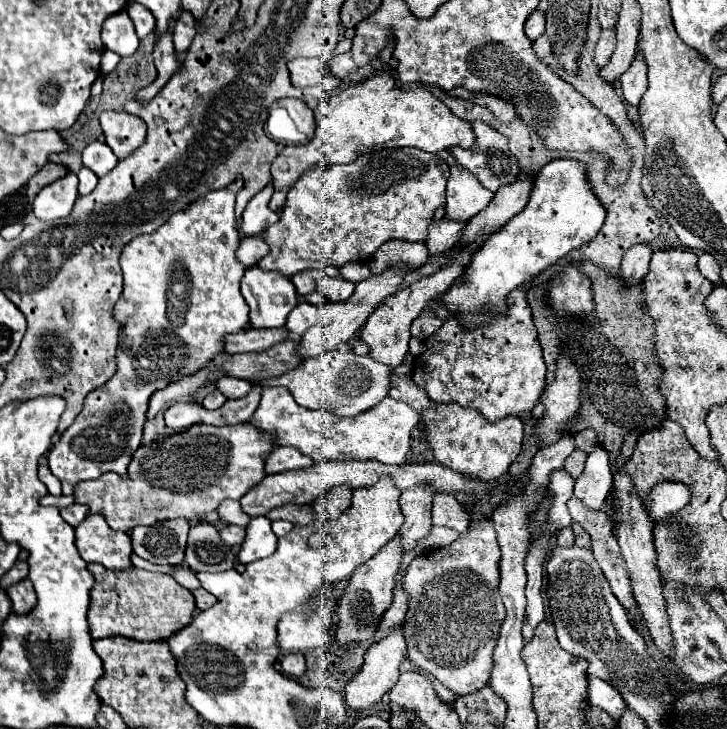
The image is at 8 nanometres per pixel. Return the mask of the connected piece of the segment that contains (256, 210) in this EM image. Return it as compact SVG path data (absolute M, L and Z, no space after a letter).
M267 185L261 193L257 193L245 207L243 211L243 221L241 221L241 233L245 237L253 237L263 233L263 229L269 227L269 223L277 221L277 213L267 207L269 199L273 195L273 185Z

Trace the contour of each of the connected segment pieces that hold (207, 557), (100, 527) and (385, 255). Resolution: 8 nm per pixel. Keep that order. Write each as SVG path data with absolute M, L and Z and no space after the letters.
M195 523L189 529L189 541L185 551L185 565L199 571L227 571L235 567L235 551L221 541L217 529L211 523Z
M87 515L85 521L75 527L75 539L77 551L87 563L101 563L113 571L135 569L131 563L133 547L129 533L111 529L103 515Z
M387 241L371 259L371 275L383 275L393 265L421 267L427 263L427 245L425 243L407 243L407 241Z

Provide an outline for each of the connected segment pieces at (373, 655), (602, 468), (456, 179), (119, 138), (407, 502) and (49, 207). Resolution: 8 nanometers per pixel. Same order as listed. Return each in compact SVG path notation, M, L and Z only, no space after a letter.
M397 627L395 631L391 631L385 639L381 639L379 643L371 645L365 653L365 663L361 667L361 671L347 683L345 687L345 703L347 707L361 711L361 709L371 709L377 701L381 701L381 697L391 691L391 687L397 683L399 677L399 663L405 659L405 639L403 639L403 631L401 627Z
M597 447L591 455L587 455L585 469L575 479L575 497L581 499L587 509L599 511L611 491L611 485L613 475L609 467L609 453Z
M451 165L451 175L447 181L447 205L445 205L445 219L449 221L463 221L467 223L479 211L483 211L493 193L479 185L477 177L463 169L461 165Z
M105 111L99 115L105 143L115 149L119 159L127 157L131 151L145 141L145 121L141 117L129 115L125 111Z
M415 485L415 489L407 489L399 497L399 507L405 517L399 535L403 549L413 549L423 537L429 535L431 525L431 501L435 497L435 489L427 489L427 485Z
M67 173L59 181L45 185L33 203L33 213L41 221L53 221L59 217L67 217L77 199L77 175Z

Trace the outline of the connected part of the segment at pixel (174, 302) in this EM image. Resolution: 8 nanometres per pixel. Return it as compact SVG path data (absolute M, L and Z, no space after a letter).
M237 177L225 189L209 191L181 213L173 213L159 229L155 229L155 233L139 235L125 245L119 259L123 269L123 301L117 301L113 309L113 317L123 323L121 331L125 335L121 337L121 347L117 349L117 371L107 385L85 397L81 413L47 455L51 473L59 477L63 485L63 495L73 495L79 481L99 479L109 471L127 475L131 457L141 445L149 397L157 389L163 389L165 385L201 369L209 359L223 351L223 337L227 333L237 333L249 323L249 305L239 289L245 269L235 257L239 231L235 227L233 209L235 195L241 187L243 179Z

